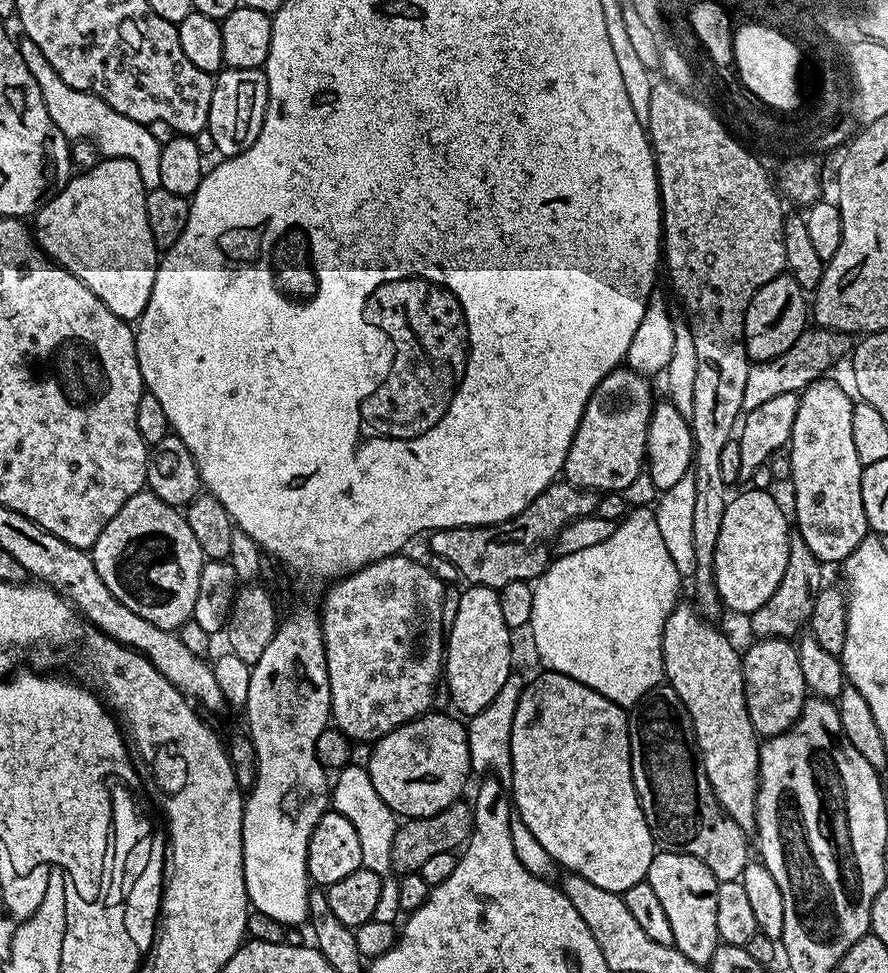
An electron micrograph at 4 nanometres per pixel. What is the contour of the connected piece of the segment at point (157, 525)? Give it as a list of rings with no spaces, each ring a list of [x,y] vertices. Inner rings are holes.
[[[147,490],[134,494],[134,498],[126,498],[126,506],[122,506],[122,510],[118,510],[118,514],[106,522],[90,551],[94,570],[98,570],[98,578],[106,582],[106,590],[110,590],[110,594],[114,594],[114,598],[118,598],[126,610],[134,610],[138,618],[146,618],[146,622],[152,622],[167,632],[176,632],[193,619],[199,575],[202,574],[206,557],[181,509],[162,502],[162,498]]]

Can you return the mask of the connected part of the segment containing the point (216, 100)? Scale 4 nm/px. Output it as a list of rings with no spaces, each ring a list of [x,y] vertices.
[[[225,67],[215,77],[210,98],[208,131],[214,138],[216,152],[227,158],[244,152],[258,138],[268,105],[268,79],[263,68]]]

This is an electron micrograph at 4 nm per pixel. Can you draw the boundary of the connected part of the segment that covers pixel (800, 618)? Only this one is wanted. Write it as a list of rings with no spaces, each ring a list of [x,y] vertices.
[[[793,531],[788,537],[788,557],[786,558],[786,570],[782,574],[782,582],[778,582],[778,590],[774,590],[774,594],[770,594],[770,598],[766,598],[766,602],[750,614],[753,632],[751,635],[756,638],[799,637],[814,610],[814,598],[822,587],[820,571],[822,571],[820,560],[814,558],[810,546],[802,542],[802,534]]]

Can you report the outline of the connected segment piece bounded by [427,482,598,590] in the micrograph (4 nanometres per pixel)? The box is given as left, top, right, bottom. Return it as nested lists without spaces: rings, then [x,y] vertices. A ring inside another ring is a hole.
[[[553,482],[546,490],[542,490],[542,494],[538,494],[538,498],[534,498],[534,502],[526,506],[526,510],[522,510],[522,514],[501,524],[478,524],[474,528],[437,528],[427,537],[428,548],[438,559],[445,560],[458,575],[465,576],[469,585],[481,584],[499,590],[508,582],[532,582],[548,567],[550,545],[555,541],[556,535],[570,522],[593,515],[597,499],[597,493],[591,488],[575,488],[567,482]]]

